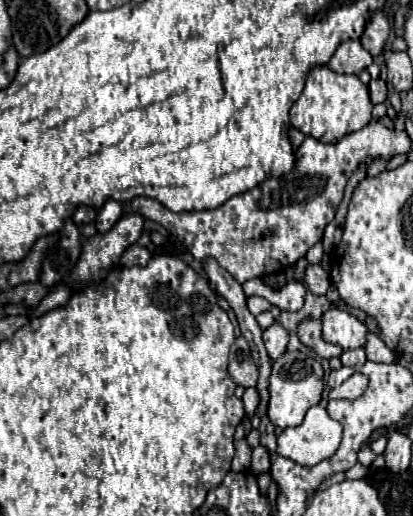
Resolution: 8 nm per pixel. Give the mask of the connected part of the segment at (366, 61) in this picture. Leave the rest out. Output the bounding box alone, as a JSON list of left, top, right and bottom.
[328,40,372,74]

